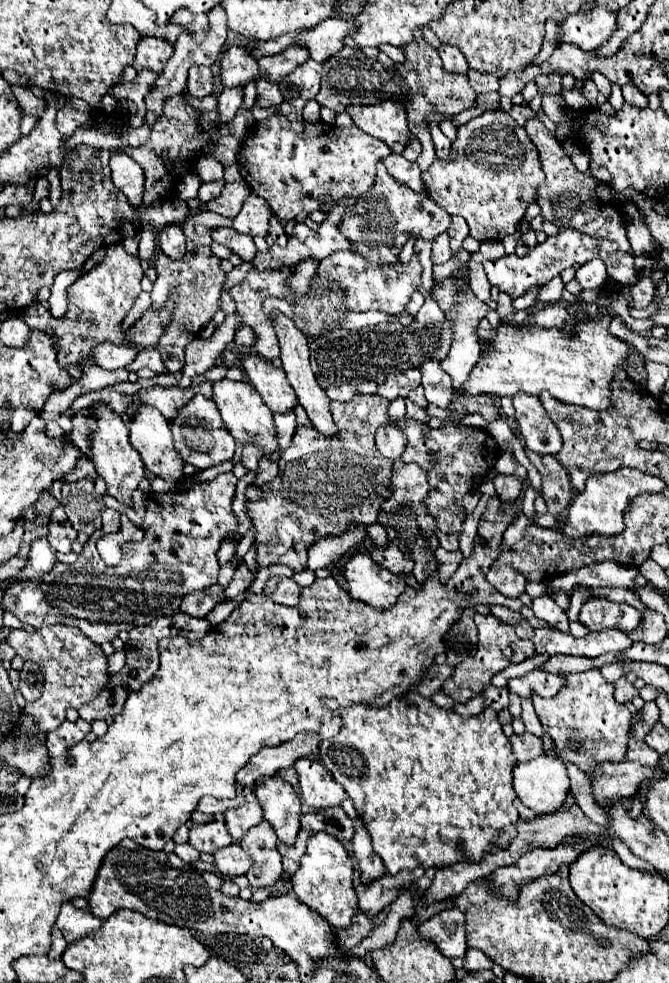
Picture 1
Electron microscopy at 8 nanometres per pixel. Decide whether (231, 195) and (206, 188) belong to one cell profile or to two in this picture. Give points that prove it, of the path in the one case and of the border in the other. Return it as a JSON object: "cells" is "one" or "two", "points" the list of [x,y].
{"cells":"two","points":[[205,205],[209,201],[212,201],[213,199],[215,199],[215,197],[218,197],[221,194],[222,188],[225,186],[225,183]]}

